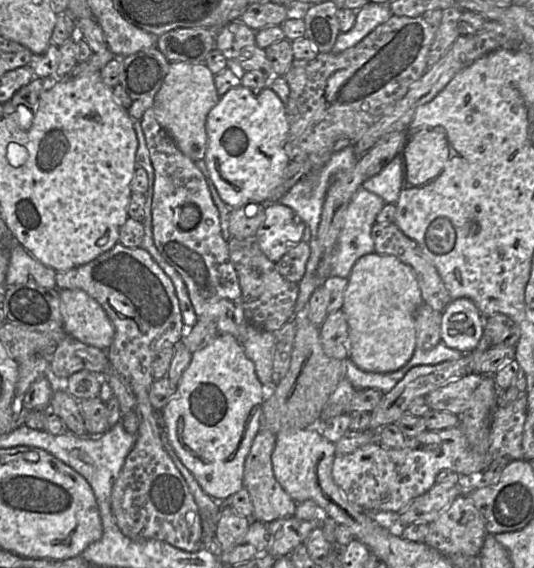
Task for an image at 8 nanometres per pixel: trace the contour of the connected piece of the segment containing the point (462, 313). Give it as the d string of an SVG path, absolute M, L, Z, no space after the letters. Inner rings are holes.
M469 298L452 300L442 312L441 341L463 353L475 350L484 334L484 320Z

